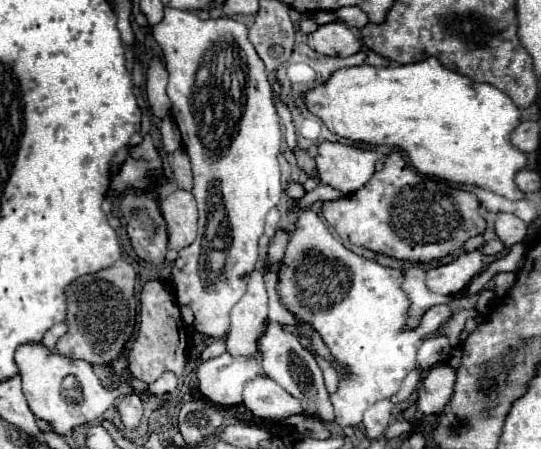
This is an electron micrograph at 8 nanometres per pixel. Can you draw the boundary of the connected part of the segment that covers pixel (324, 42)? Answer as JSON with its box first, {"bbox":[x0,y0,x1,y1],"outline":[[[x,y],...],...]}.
{"bbox":[309,20,361,56],"outline":[[[339,20],[323,24],[309,34],[309,46],[325,56],[351,56],[361,50],[359,38]]]}

